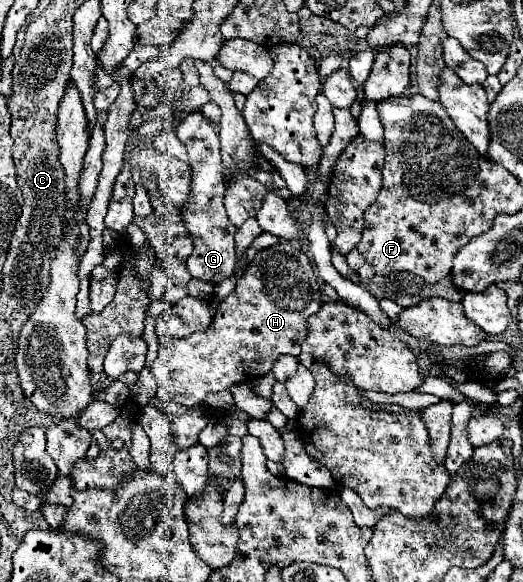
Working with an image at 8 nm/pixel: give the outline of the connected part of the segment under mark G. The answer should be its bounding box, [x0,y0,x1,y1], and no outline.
[179,112,239,286]

